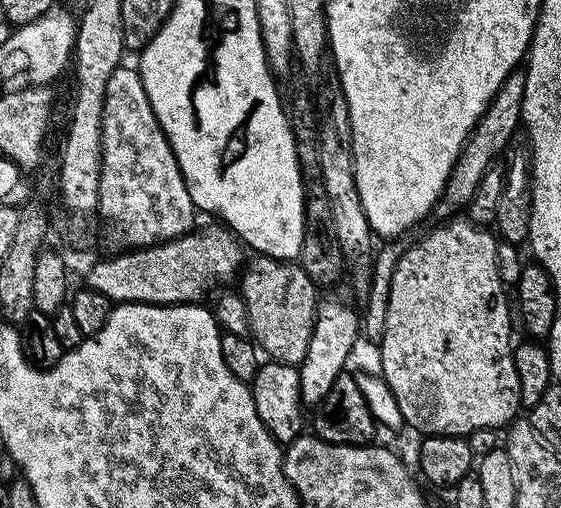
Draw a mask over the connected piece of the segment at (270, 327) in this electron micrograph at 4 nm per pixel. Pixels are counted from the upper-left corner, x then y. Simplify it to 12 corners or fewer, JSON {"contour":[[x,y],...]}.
{"contour":[[263,254],[239,284],[248,330],[278,364],[301,364],[317,285]]}

